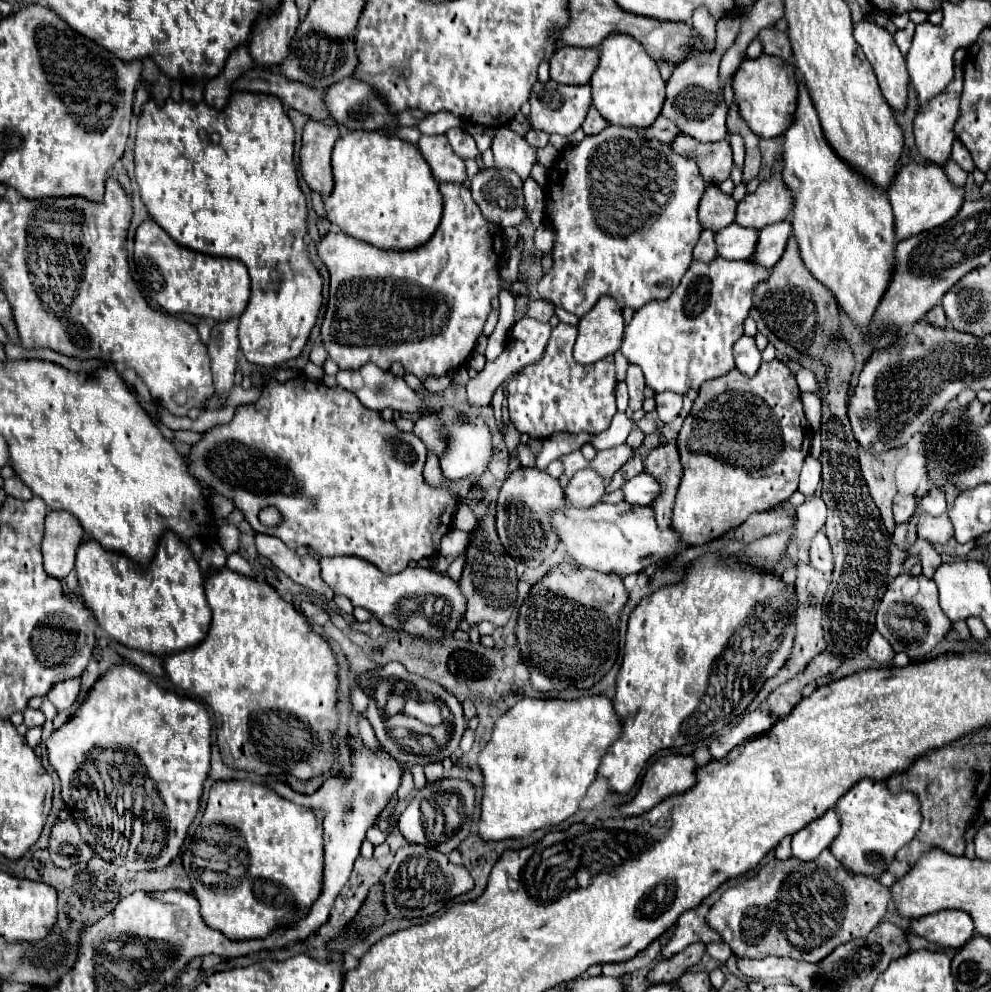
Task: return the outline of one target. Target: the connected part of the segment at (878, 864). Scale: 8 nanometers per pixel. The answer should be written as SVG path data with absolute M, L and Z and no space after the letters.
M860 780L856 786L844 794L836 810L842 820L840 836L832 842L832 854L852 872L878 878L886 872L888 864L894 860L896 852L908 844L920 828L920 800L910 792L892 792L886 782Z

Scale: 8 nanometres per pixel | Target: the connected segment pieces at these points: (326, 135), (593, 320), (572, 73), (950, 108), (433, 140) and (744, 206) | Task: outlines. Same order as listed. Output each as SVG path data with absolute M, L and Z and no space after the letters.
M308 120L304 126L300 150L302 176L306 184L322 196L328 196L334 188L330 156L338 138L338 126L326 126L316 120Z
M602 296L598 304L580 318L574 358L580 364L598 362L620 350L624 334L622 308L612 296Z
M562 46L550 60L550 78L558 84L588 84L598 66L598 48Z
M956 66L954 80L950 82L950 88L946 88L946 92L942 96L938 96L938 100L930 100L930 104L926 104L926 108L918 108L918 114L914 120L914 136L916 136L916 146L926 162L934 162L934 164L944 166L948 156L950 156L952 142L956 138L954 136L954 122L958 120L960 92L962 92L962 66Z
M424 134L418 142L418 150L428 160L438 182L464 182L468 178L464 160L456 152L452 152L446 136Z
M778 176L762 180L756 192L746 194L738 204L736 222L762 230L766 224L786 220L794 204L792 192Z

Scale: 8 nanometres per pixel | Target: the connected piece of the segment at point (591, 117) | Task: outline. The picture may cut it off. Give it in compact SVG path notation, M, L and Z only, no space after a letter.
M592 106L590 112L588 112L588 116L586 116L586 120L584 120L584 124L582 124L584 134L586 134L586 136L598 134L598 132L602 132L606 126L608 126L608 122L606 122L606 120L600 116L600 112Z

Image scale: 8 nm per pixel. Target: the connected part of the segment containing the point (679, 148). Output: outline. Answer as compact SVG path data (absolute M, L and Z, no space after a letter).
M678 136L672 144L672 150L678 154L686 154L696 160L706 184L722 184L732 170L732 148L728 140L718 140L710 144L702 144L692 136Z

